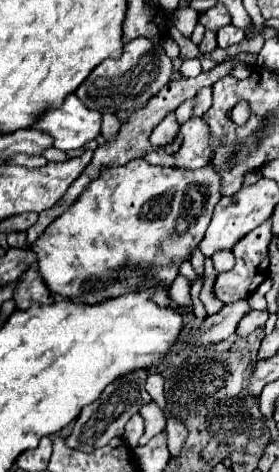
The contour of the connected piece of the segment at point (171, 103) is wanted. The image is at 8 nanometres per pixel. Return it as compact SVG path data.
M227 60L227 62L221 62L221 64L217 64L213 70L209 70L209 72L201 72L197 78L181 78L181 80L175 80L175 82L169 82L169 86L165 86L165 90L161 90L161 94L155 94L143 108L139 108L139 110L135 110L129 118L127 118L127 122L121 126L121 132L119 132L119 136L117 136L117 140L115 142L107 142L105 146L99 146L97 150L95 150L95 156L93 156L93 162L87 166L87 170L69 186L69 190L65 192L65 196L53 206L53 208L49 208L49 210L45 210L45 212L41 212L39 214L39 220L35 222L35 226L33 228L29 228L27 230L27 238L29 238L29 242L35 242L35 238L57 218L57 216L61 216L63 214L63 210L67 210L77 198L79 198L79 194L91 184L91 180L95 180L97 176L99 176L99 172L101 172L101 166L107 166L107 168L111 168L111 166L121 166L121 164L127 164L127 162L131 162L131 160L137 160L137 158L143 158L145 154L149 154L149 152L153 152L153 150L157 150L151 142L149 142L149 134L151 134L151 130L169 114L169 112L173 112L179 104L183 104L185 100L191 100L195 94L197 94L197 90L199 88L205 88L205 86L213 86L219 78L223 78L225 74L229 74L229 70L233 68L237 64L237 60Z

